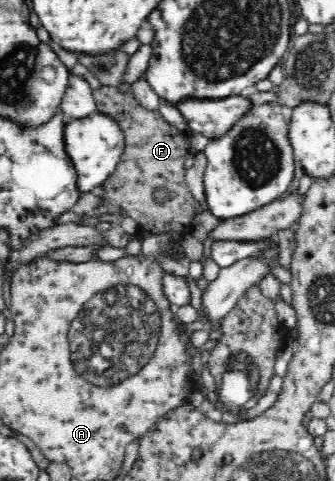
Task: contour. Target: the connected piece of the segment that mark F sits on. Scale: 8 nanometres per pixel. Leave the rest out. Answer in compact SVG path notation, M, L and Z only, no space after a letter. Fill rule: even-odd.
M101 85L93 89L98 113L107 115L118 122L124 135L124 148L115 171L103 184L105 205L119 207L125 215L133 218L145 231L157 234L169 230L183 231L190 227L195 217L195 198L186 185L185 161L193 149L187 137L176 126L170 125L159 112L145 109L132 91L121 91L117 86ZM163 187L169 193L169 200L163 205L153 202L153 191Z

